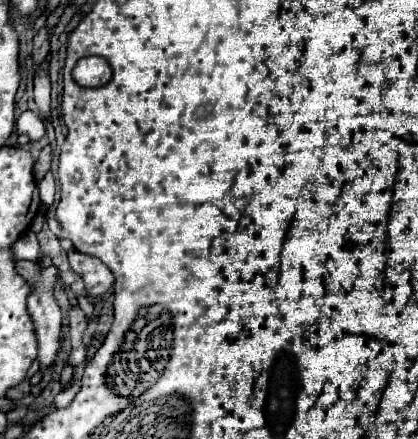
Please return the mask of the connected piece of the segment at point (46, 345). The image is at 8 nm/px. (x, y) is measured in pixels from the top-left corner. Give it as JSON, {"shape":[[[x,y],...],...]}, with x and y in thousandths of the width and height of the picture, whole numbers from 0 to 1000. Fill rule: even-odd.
{"shape":[[[43,592],[38,597],[38,620],[48,629],[57,629],[62,638],[72,638],[86,656],[81,665],[72,670],[67,679],[67,711],[72,711],[72,724],[81,733],[81,747],[86,747],[86,770],[91,770],[91,825],[96,825],[96,847],[115,847],[115,838],[129,829],[134,820],[134,806],[139,806],[139,793],[144,793],[144,747],[148,747],[148,715],[144,715],[144,702],[134,692],[134,679],[124,670],[124,656],[129,656],[129,633],[134,633],[134,610],[96,610],[91,601],[81,597],[67,597],[67,592]]]}

